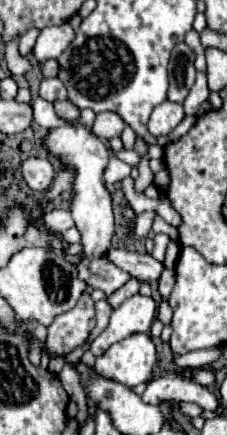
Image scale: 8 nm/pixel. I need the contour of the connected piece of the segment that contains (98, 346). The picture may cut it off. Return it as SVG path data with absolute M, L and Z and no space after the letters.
M140 294L128 298L120 308L112 312L108 328L90 344L90 350L94 352L94 356L100 356L114 342L124 340L138 332L148 332L154 316L156 316L156 304L152 298Z

